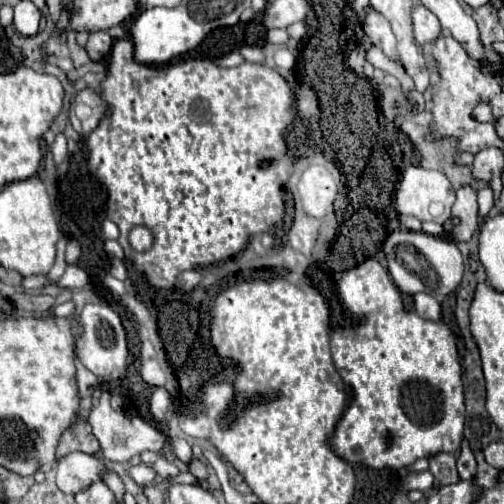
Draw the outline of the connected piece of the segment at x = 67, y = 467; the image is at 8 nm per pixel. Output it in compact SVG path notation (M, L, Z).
M74 452L58 462L56 484L64 494L76 496L94 482L104 480L104 474L106 464L98 456L86 452Z

